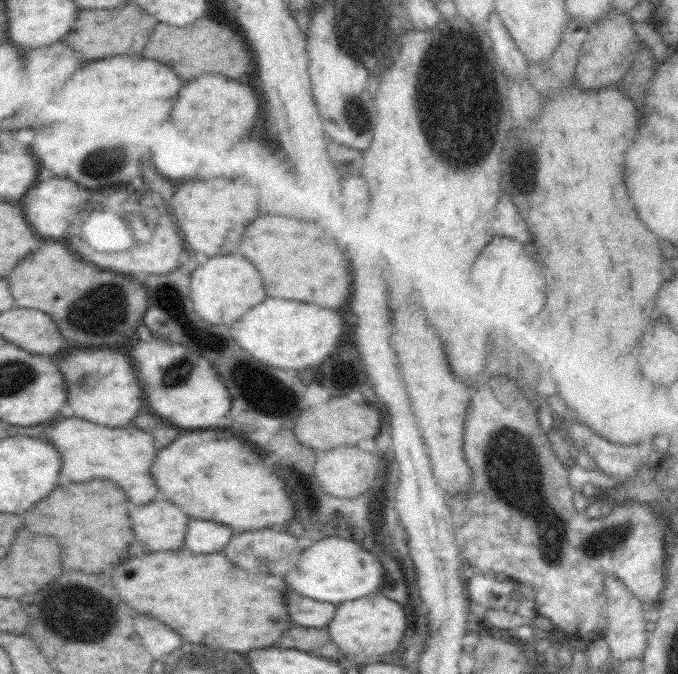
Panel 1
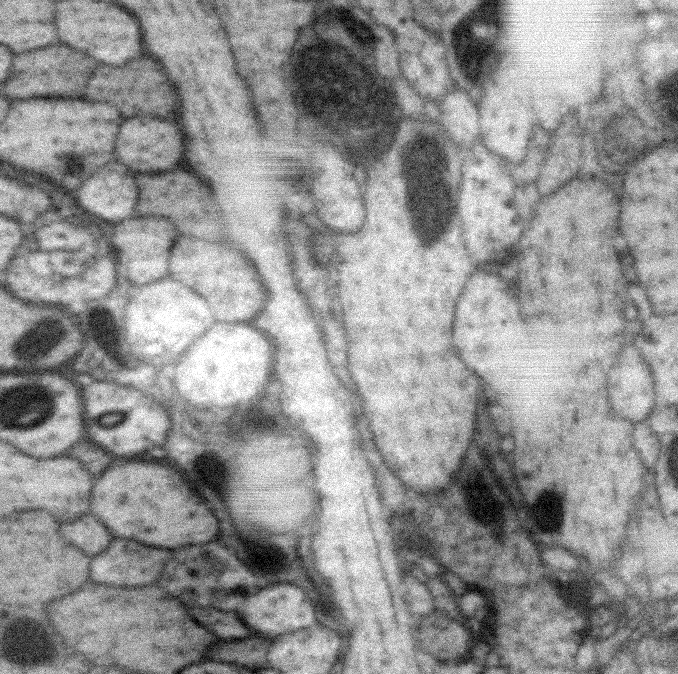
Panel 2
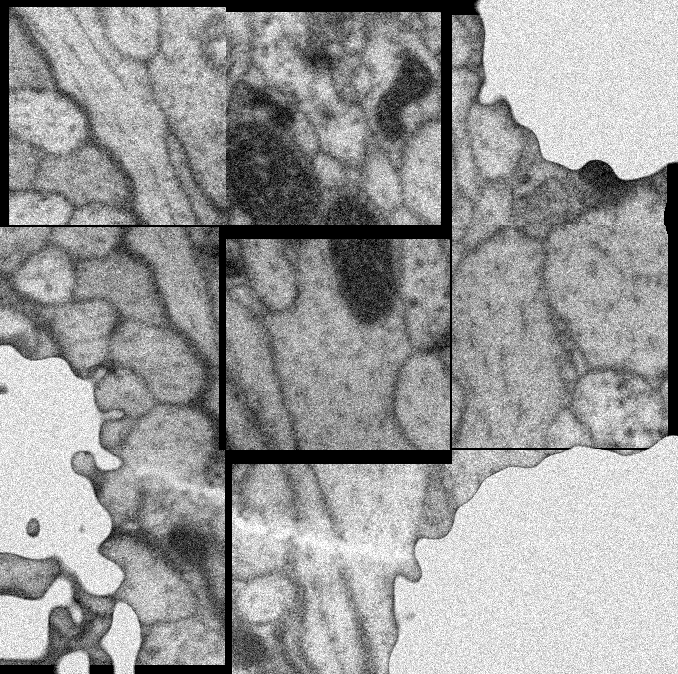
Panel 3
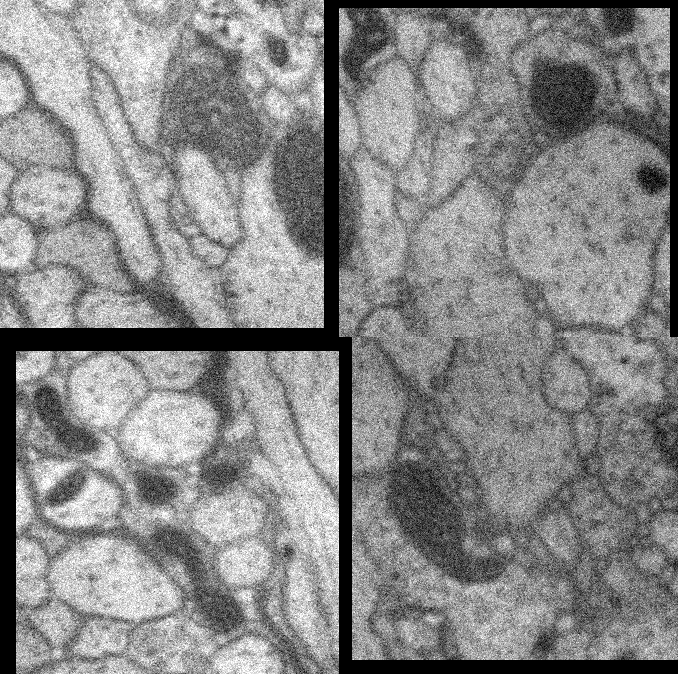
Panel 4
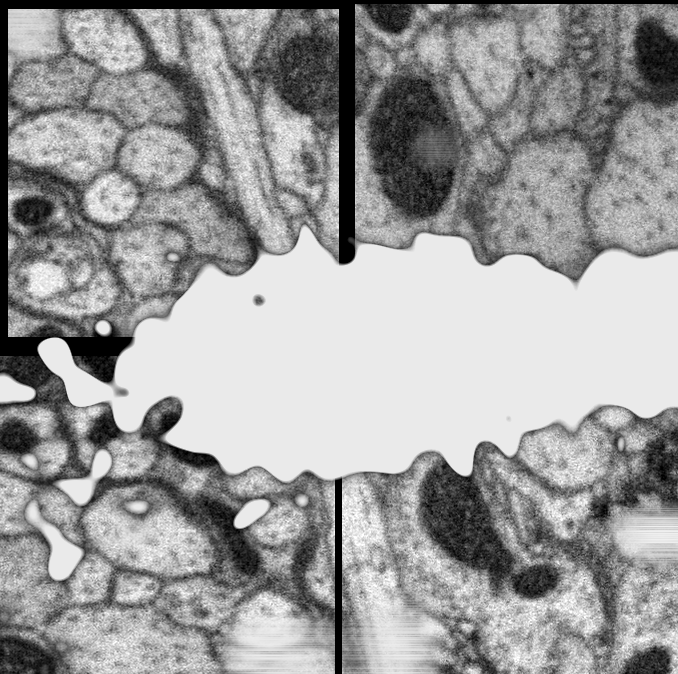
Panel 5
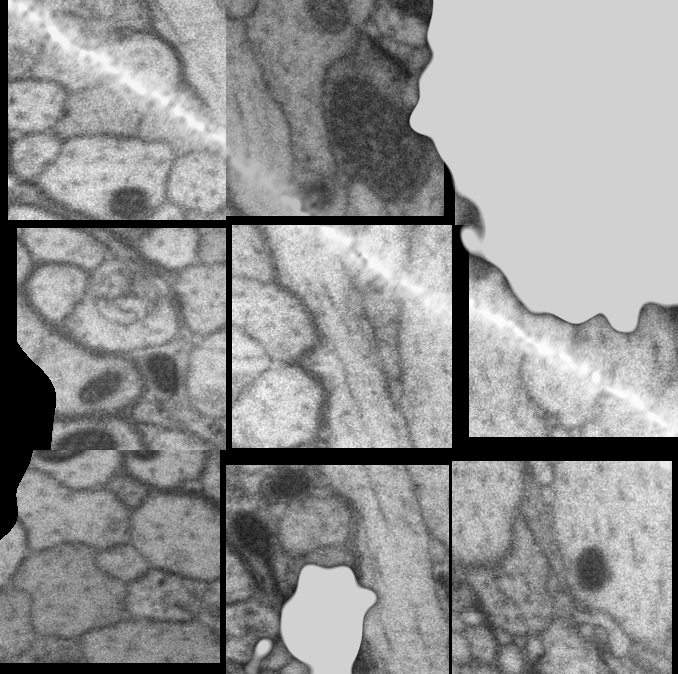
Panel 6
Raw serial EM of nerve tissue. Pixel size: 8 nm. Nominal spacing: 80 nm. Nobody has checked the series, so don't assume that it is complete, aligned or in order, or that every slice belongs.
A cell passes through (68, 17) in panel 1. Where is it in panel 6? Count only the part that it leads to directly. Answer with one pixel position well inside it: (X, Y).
(28, 107)

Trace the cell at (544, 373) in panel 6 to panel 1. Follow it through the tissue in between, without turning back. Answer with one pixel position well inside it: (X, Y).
(509, 281)

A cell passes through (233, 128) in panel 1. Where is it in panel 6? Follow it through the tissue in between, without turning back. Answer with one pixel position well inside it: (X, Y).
(196, 182)

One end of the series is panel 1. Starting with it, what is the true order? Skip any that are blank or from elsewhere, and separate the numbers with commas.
1, 5, 4, 3, 2, 6

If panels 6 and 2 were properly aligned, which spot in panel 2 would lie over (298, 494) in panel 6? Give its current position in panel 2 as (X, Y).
(252, 437)

